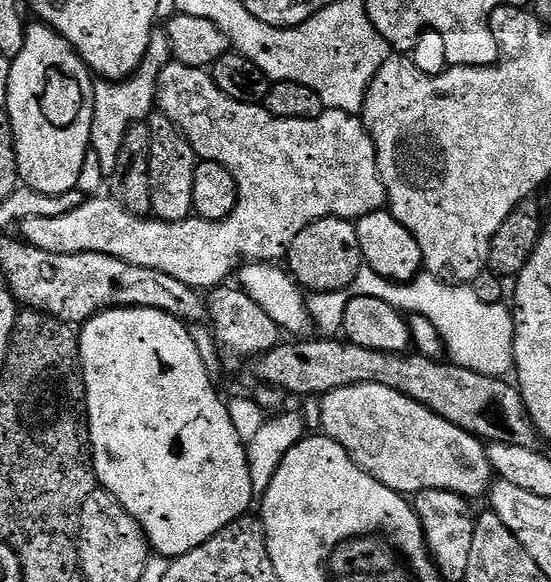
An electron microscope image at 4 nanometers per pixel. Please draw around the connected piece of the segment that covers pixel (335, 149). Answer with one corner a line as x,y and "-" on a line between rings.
177,60
167,63
162,69
156,106
162,116
186,134
199,159
218,163
234,174
238,185
238,204
224,221
163,222
154,216
129,214
113,197
91,197
80,208
64,216
36,216
36,220
24,220
20,223
21,237
44,252
100,252
104,256
116,256
133,266
168,272
168,276
176,276
176,280
184,280
184,284
196,290
209,292
223,285
226,277
230,273
231,277
243,263
274,264
285,259
296,236
300,236
300,232
316,220
365,219
387,205
376,144
361,117
339,110
326,110
317,118
277,118
268,113
265,105
253,106
232,100
232,96
224,96
205,69

